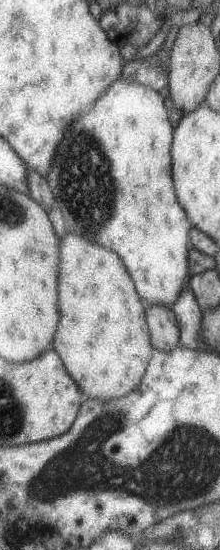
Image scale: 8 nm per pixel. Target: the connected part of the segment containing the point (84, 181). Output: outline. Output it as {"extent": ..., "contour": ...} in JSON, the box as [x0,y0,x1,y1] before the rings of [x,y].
{"extent":[45,78,193,310],"contour":[[[118,78],[118,81],[111,83],[110,87],[104,91],[102,97],[96,99],[96,103],[94,103],[94,107],[90,108],[90,111],[85,111],[82,115],[79,115],[78,119],[75,119],[74,123],[68,127],[68,131],[64,133],[62,141],[58,144],[54,163],[52,163],[52,167],[50,167],[50,171],[48,171],[48,175],[45,178],[50,184],[50,189],[54,193],[54,197],[58,199],[58,207],[62,209],[62,213],[66,217],[66,227],[70,231],[78,233],[78,235],[84,235],[92,243],[100,243],[100,247],[104,247],[104,249],[106,247],[112,249],[124,262],[145,304],[162,305],[162,307],[168,307],[168,309],[172,310],[172,305],[178,299],[178,295],[182,295],[182,289],[190,283],[190,278],[192,277],[190,273],[189,253],[192,247],[190,229],[192,229],[193,225],[178,201],[174,187],[171,159],[173,129],[168,118],[168,109],[164,105],[164,96],[165,93],[154,91],[150,87],[144,87],[144,85],[138,85],[132,79],[126,81],[126,79]]]}

